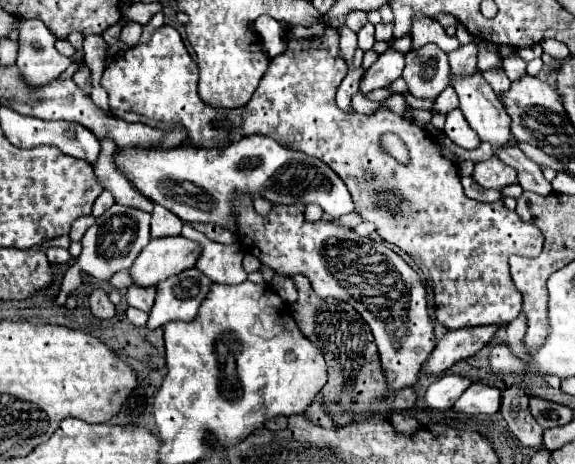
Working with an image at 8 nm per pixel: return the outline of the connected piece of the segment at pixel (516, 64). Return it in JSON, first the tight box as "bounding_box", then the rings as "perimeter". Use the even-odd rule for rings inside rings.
{"bounding_box":[504,49,526,81],"perimeter":[[[514,49],[506,59],[504,59],[504,71],[508,75],[510,81],[516,81],[518,77],[522,77],[526,73],[526,63],[520,59],[520,55],[516,53],[518,49]]]}

